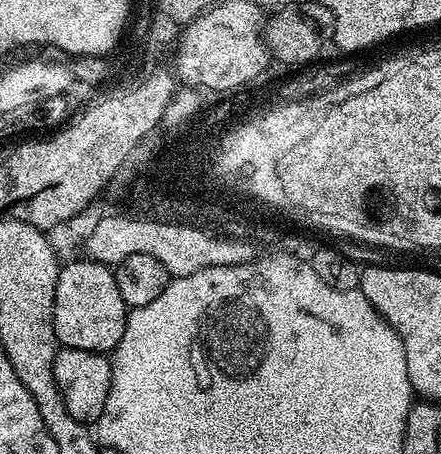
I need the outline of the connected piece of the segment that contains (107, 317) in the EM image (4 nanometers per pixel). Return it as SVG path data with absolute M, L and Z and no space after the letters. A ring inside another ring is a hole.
M81 257L78 263L69 263L57 272L53 301L53 328L61 347L74 347L88 351L112 352L123 337L127 308L115 285L112 270L104 263L94 263Z

